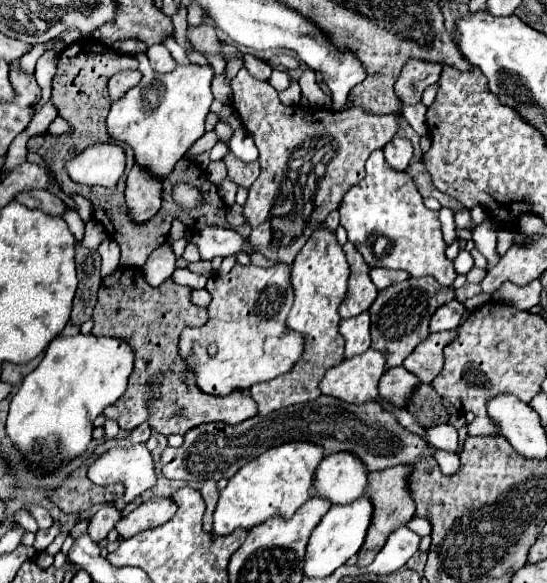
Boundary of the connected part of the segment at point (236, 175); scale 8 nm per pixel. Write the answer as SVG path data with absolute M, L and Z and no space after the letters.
M231 152L227 154L227 158L223 162L225 162L227 170L229 170L229 178L235 184L239 184L241 188L245 188L245 190L249 190L253 180L259 176L259 164L257 162L241 162Z

